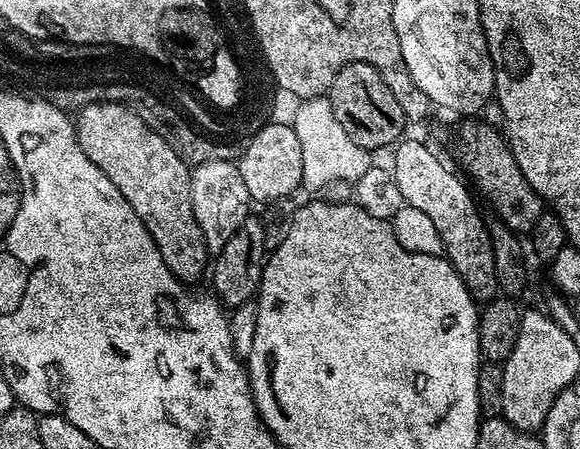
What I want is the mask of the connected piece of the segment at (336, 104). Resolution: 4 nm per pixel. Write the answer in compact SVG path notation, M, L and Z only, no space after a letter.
M348 63L340 67L336 79L332 79L328 100L336 119L340 119L340 127L348 131L348 139L352 139L356 147L389 150L403 140L407 132L408 122L400 103L396 103L396 95L392 95L388 83L380 79L380 71L368 63Z

